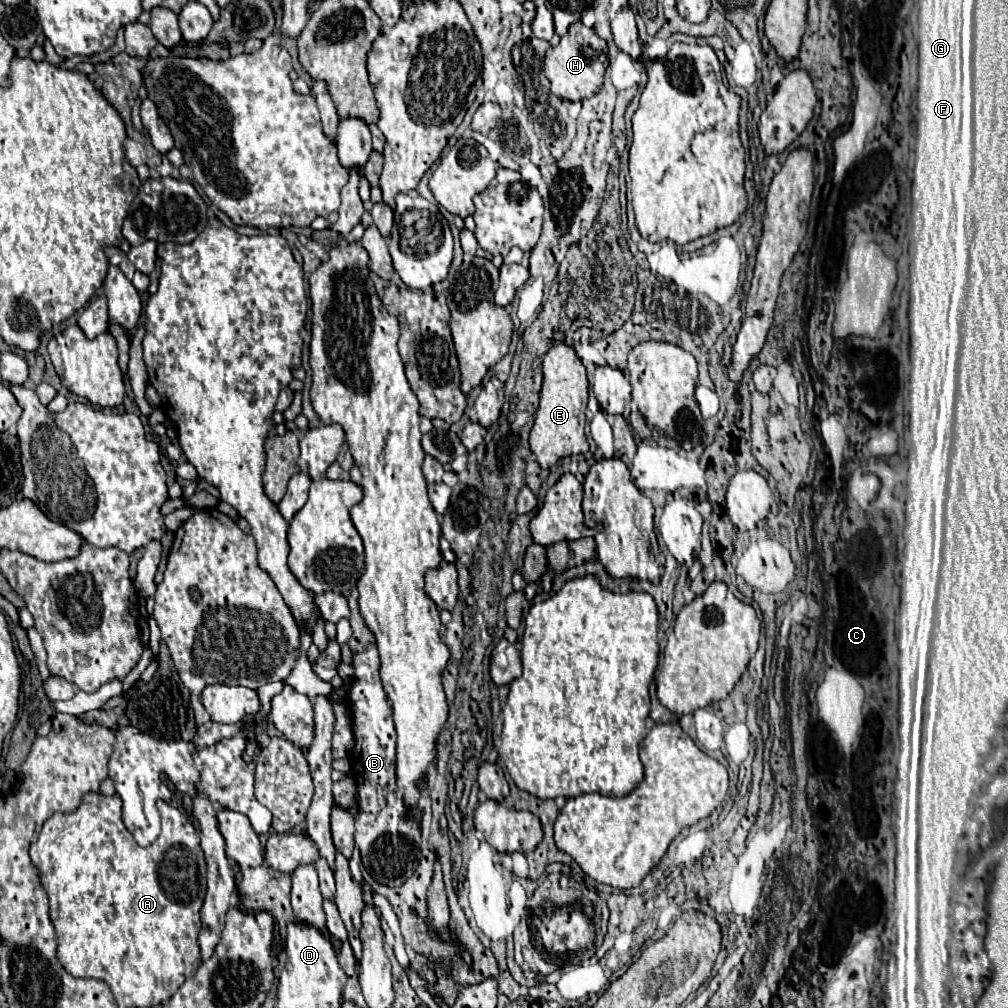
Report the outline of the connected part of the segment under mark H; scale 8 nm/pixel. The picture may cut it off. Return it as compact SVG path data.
M575 22L569 26L569 32L561 38L561 42L555 48L549 48L543 68L545 76L551 82L551 92L557 94L559 98L571 102L591 98L593 94L599 92L603 84L603 74L607 68L607 42L601 40L593 28Z

